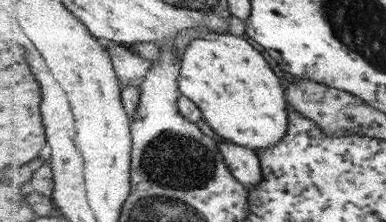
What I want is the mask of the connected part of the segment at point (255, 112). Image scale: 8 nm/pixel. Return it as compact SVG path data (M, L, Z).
M207 32L184 55L180 89L203 111L203 119L226 140L254 151L275 147L287 130L287 102L277 74L250 40L231 33Z

